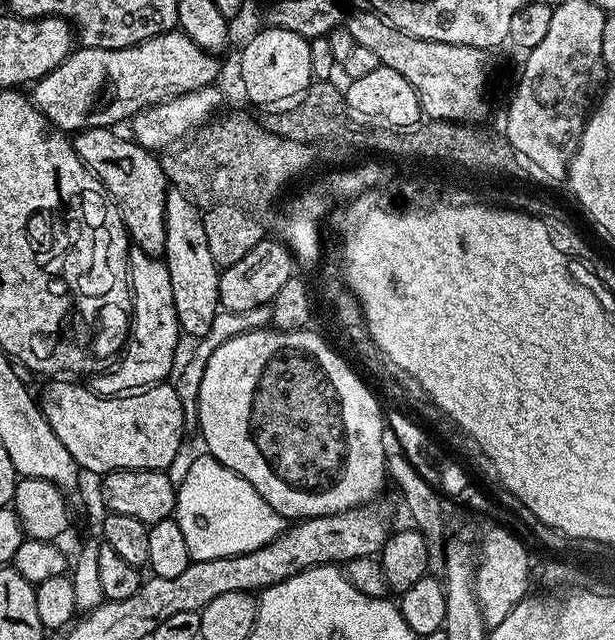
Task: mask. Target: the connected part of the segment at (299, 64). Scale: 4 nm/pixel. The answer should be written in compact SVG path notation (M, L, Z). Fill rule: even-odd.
M264 27L264 32L259 32L243 48L243 57L239 60L239 76L243 79L243 88L247 96L255 104L269 104L265 106L279 106L282 100L294 101L300 94L310 87L313 77L309 66L309 50L311 45L308 37L293 34L293 30L284 28Z

